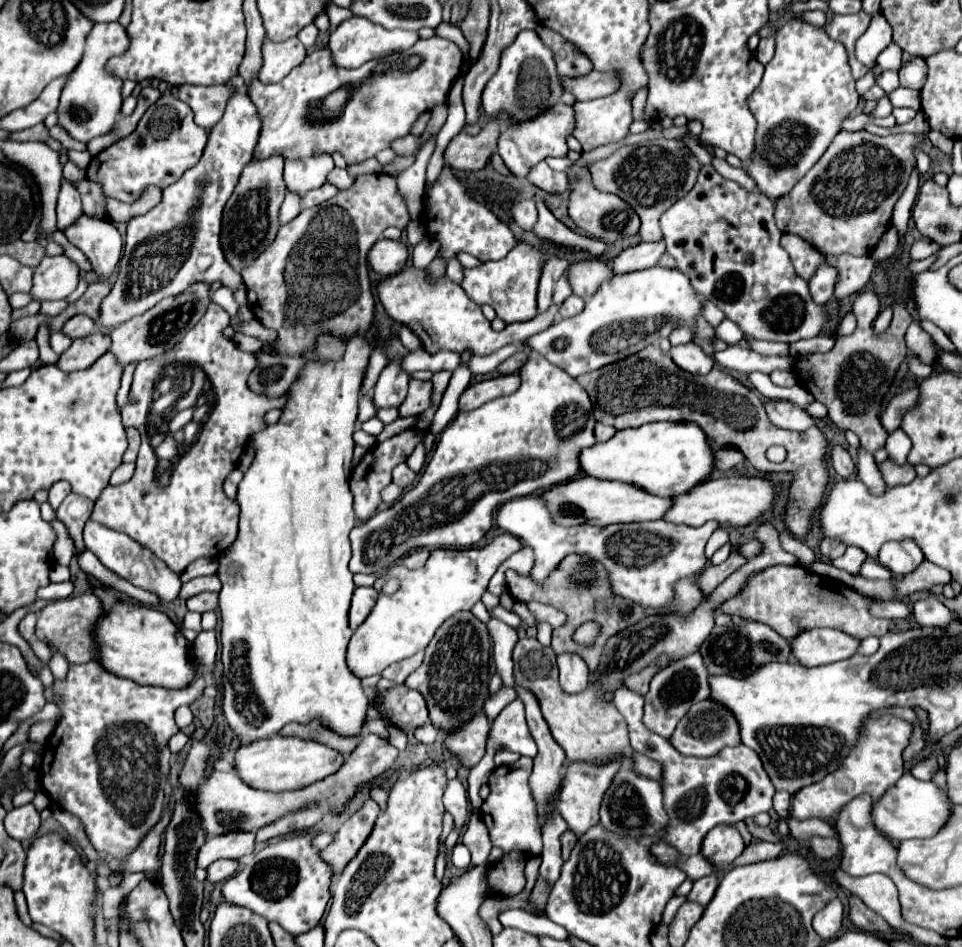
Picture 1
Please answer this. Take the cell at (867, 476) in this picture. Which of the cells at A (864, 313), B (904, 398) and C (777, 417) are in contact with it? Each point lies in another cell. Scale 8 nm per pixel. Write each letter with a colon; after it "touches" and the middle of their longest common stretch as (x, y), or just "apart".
A: touches (866, 450)
B: apart
C: apart

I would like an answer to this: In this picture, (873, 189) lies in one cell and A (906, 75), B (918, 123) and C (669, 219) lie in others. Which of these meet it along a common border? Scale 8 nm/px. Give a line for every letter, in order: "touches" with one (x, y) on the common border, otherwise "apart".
A: apart
B: touches (894, 134)
C: touches (774, 219)

